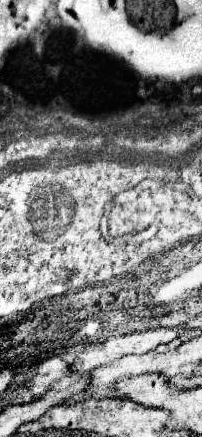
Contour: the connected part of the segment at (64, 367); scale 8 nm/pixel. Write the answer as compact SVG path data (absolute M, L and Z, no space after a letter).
M50 357L46 361L42 361L32 377L32 387L30 391L34 393L34 397L42 397L54 383L58 383L58 379L70 375L70 365L66 361L62 361L60 357Z

